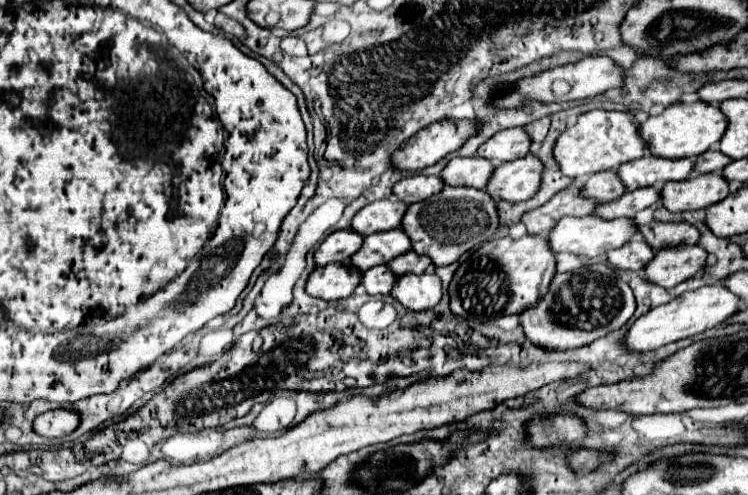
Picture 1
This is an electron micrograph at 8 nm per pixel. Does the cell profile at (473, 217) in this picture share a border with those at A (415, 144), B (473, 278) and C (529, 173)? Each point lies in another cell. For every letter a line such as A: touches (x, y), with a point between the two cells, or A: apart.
A: apart
B: touches (482, 243)
C: touches (490, 196)

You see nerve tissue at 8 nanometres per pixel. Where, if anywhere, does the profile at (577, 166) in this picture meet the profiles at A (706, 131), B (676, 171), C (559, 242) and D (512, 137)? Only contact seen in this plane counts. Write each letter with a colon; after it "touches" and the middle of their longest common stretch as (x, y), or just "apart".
A: touches (641, 139)
B: touches (629, 160)
C: apart
D: apart

